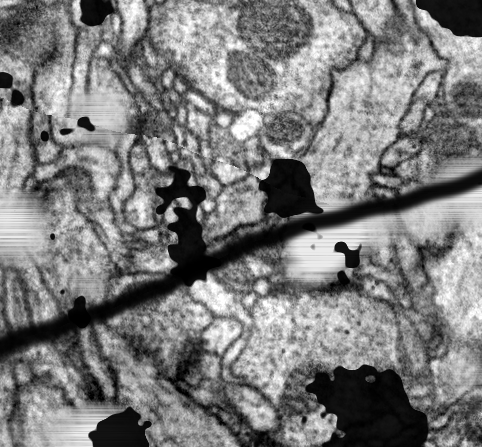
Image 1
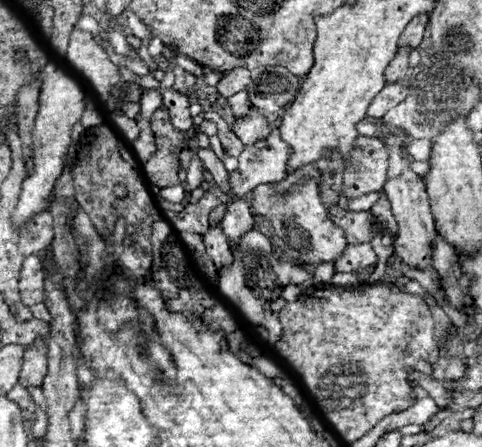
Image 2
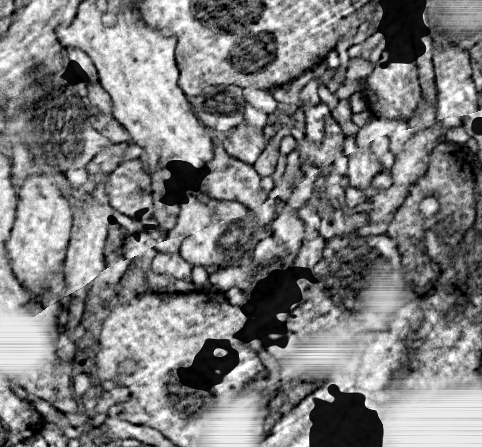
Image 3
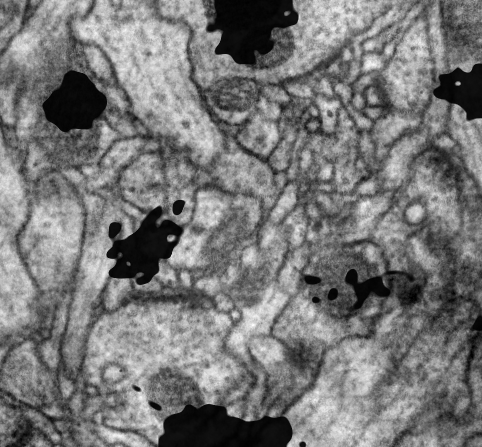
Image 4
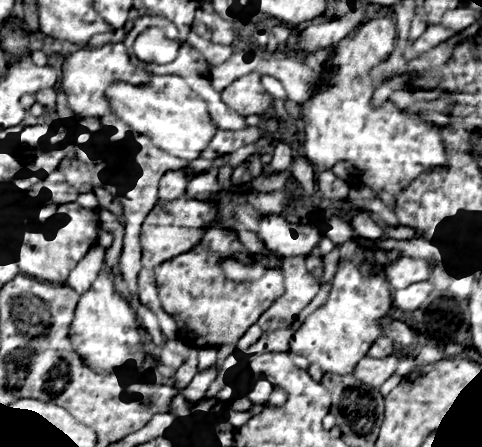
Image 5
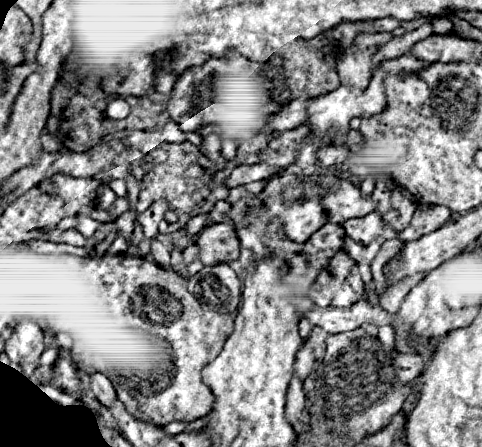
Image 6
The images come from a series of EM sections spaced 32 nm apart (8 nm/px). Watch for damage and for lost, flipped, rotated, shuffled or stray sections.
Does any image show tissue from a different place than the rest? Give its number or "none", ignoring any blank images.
5

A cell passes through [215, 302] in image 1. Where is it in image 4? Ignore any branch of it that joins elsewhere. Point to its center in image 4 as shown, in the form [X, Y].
[258, 298]

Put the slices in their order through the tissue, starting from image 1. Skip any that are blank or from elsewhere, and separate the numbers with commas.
1, 2, 3, 4, 6

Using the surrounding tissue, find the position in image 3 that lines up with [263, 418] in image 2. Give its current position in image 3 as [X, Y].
[302, 443]

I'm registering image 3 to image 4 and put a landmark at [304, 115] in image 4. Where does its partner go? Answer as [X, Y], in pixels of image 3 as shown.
[290, 121]

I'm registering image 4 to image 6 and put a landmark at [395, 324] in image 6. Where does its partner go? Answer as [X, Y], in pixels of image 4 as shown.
[73, 189]

